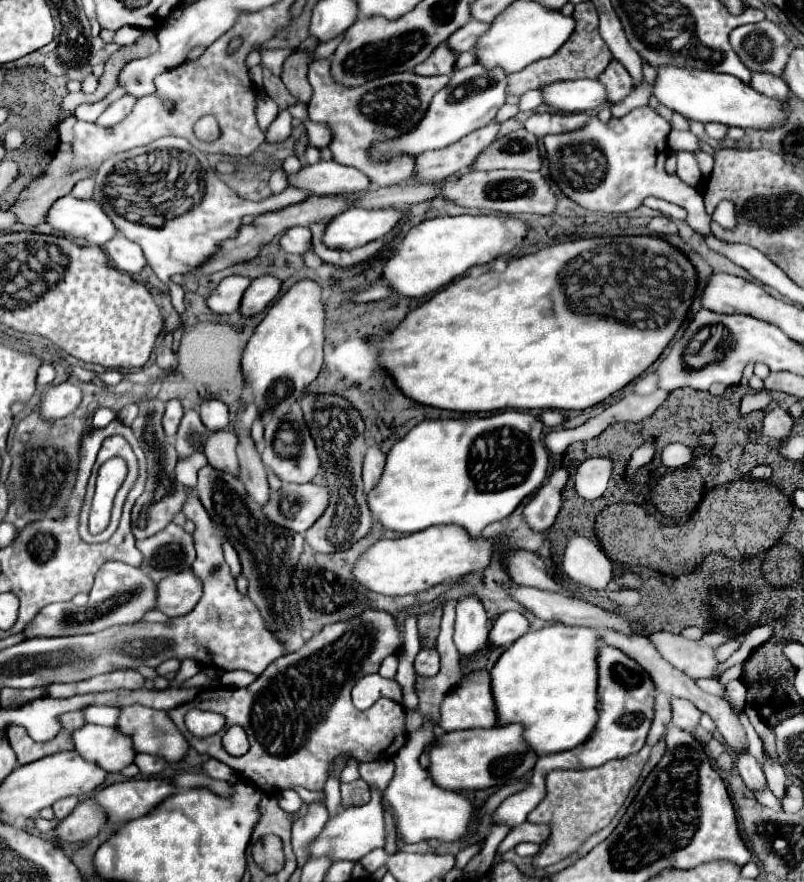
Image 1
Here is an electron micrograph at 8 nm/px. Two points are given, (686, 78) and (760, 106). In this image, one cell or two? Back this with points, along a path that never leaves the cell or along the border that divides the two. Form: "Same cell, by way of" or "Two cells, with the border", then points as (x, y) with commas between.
Same cell, by way of (755, 109)

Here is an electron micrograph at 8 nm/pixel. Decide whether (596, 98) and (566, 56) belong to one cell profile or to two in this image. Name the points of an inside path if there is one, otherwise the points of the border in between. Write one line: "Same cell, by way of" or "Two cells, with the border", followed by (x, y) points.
Two cells, with the border (539, 90), (544, 84), (551, 84), (555, 81), (598, 79)

